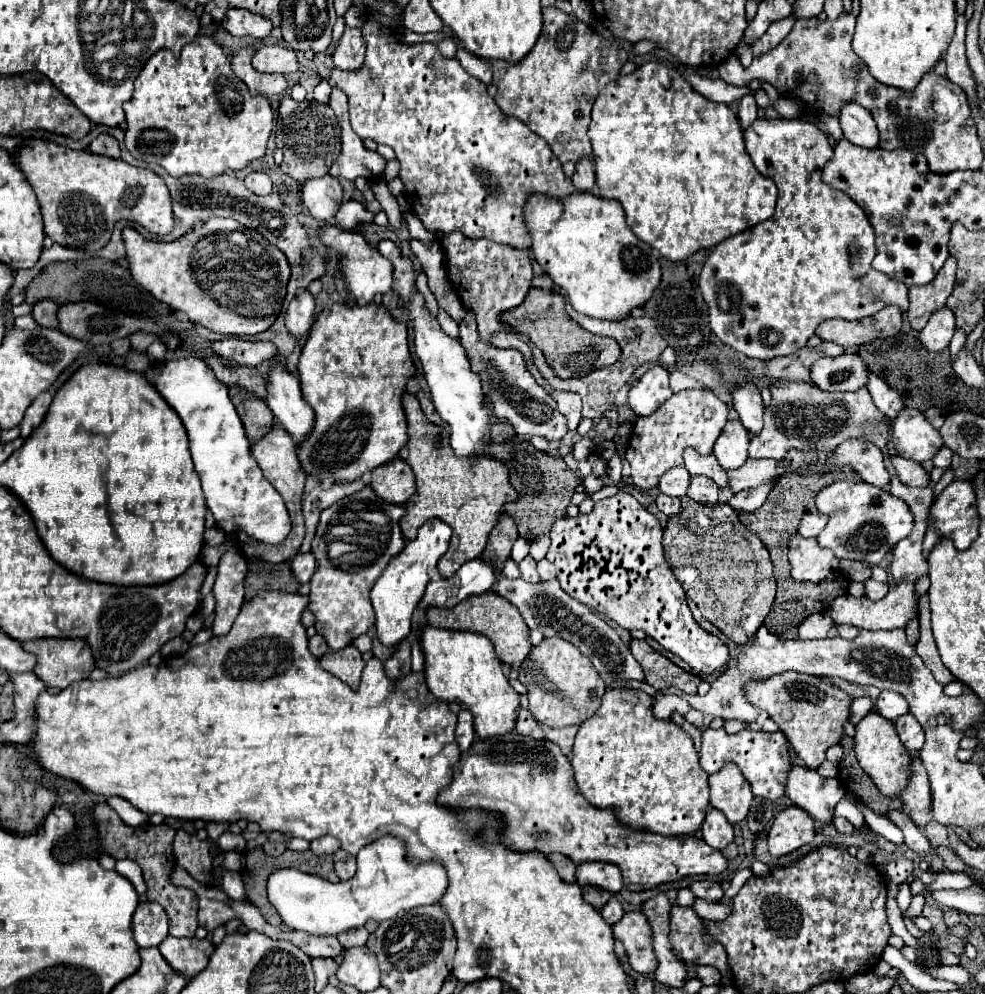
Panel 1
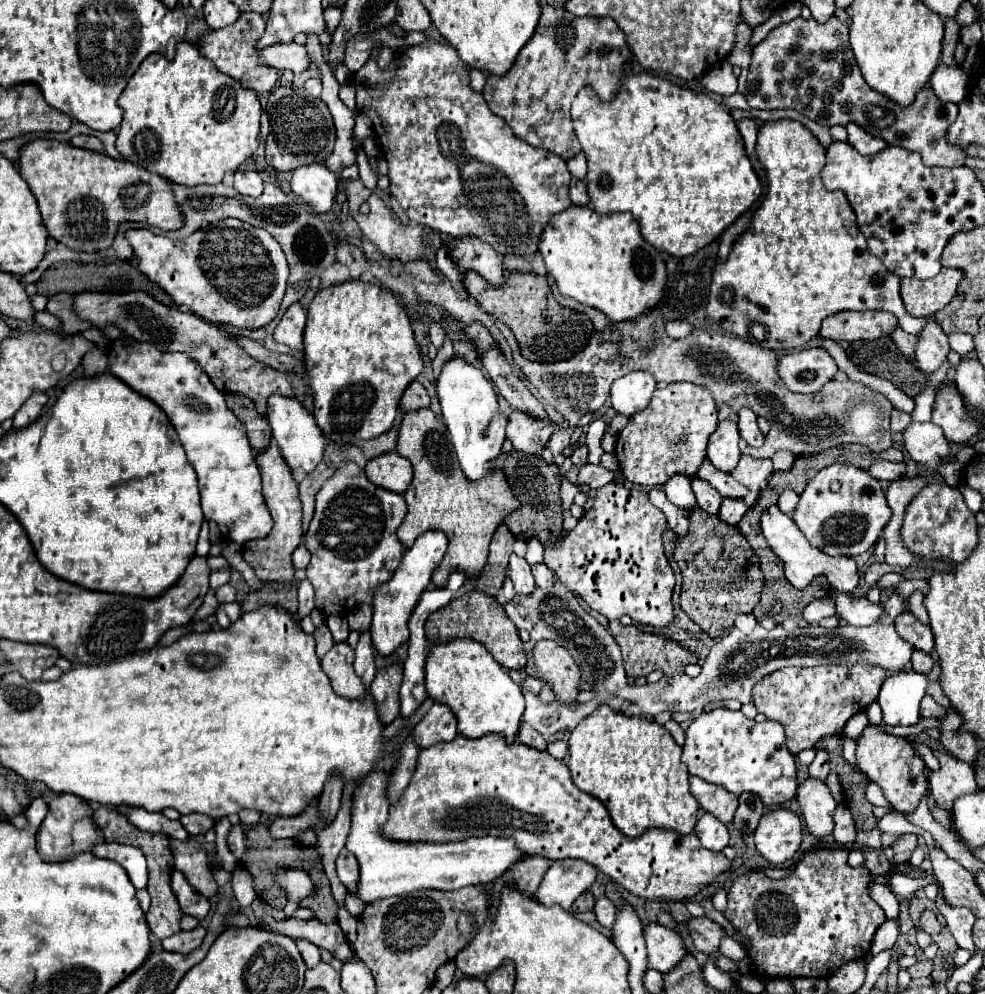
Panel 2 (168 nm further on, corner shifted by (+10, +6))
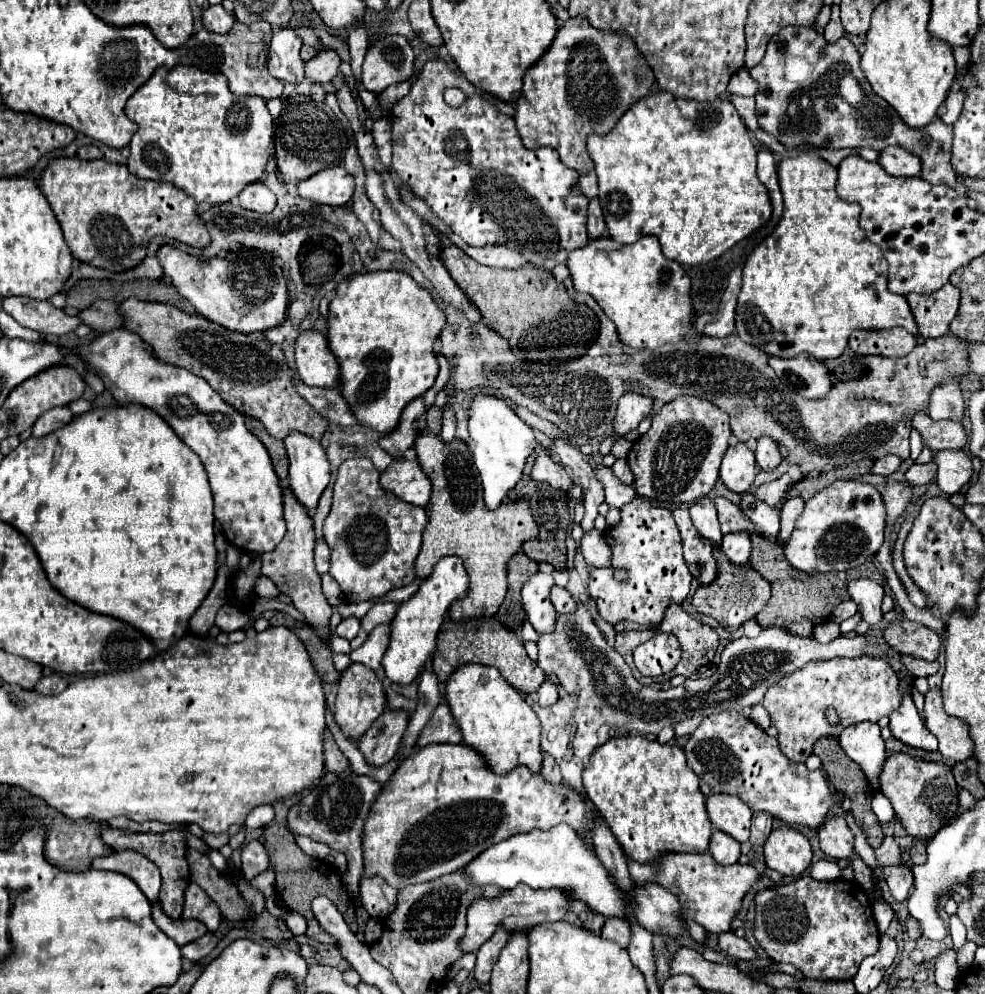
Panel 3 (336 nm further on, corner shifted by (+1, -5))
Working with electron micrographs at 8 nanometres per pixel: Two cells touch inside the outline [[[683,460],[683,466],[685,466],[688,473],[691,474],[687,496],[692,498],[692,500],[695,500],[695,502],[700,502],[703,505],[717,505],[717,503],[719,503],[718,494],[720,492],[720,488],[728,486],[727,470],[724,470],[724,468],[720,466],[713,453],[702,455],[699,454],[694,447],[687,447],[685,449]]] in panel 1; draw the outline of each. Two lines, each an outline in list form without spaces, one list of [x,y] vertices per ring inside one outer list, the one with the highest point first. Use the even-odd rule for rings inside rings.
[[[687,447],[683,453],[686,470],[691,475],[702,475],[716,482],[719,488],[728,486],[727,470],[720,466],[713,453],[708,455],[699,454],[694,447]]]
[[[691,475],[687,496],[695,500],[695,502],[700,502],[707,506],[717,505],[719,503],[719,492],[720,488],[718,484],[710,481],[710,478],[702,475]]]

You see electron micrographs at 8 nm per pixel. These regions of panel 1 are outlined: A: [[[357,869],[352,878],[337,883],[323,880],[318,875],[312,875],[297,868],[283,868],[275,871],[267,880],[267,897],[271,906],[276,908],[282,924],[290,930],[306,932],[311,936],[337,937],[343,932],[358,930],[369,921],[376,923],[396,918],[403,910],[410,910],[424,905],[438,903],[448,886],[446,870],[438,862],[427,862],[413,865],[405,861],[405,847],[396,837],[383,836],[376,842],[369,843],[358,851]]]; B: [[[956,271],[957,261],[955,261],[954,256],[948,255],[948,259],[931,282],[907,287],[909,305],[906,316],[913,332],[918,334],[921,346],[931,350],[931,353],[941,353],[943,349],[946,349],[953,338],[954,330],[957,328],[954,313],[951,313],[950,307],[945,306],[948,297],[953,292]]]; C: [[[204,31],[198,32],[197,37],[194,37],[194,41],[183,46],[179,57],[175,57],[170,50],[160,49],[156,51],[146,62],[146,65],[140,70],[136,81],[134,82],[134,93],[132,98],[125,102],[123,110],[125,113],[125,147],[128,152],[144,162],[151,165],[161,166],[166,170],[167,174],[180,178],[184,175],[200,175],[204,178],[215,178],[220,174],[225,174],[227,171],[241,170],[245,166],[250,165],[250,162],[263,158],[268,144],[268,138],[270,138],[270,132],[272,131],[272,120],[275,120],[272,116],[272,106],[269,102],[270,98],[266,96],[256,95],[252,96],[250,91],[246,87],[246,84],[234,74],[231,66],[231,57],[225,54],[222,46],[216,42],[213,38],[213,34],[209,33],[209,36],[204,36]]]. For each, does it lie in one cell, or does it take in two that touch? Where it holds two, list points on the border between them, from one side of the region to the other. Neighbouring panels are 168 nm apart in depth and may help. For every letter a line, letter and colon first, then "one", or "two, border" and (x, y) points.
A: one
B: two, border (944, 306), (936, 309), (921, 329), (916, 332)
C: one

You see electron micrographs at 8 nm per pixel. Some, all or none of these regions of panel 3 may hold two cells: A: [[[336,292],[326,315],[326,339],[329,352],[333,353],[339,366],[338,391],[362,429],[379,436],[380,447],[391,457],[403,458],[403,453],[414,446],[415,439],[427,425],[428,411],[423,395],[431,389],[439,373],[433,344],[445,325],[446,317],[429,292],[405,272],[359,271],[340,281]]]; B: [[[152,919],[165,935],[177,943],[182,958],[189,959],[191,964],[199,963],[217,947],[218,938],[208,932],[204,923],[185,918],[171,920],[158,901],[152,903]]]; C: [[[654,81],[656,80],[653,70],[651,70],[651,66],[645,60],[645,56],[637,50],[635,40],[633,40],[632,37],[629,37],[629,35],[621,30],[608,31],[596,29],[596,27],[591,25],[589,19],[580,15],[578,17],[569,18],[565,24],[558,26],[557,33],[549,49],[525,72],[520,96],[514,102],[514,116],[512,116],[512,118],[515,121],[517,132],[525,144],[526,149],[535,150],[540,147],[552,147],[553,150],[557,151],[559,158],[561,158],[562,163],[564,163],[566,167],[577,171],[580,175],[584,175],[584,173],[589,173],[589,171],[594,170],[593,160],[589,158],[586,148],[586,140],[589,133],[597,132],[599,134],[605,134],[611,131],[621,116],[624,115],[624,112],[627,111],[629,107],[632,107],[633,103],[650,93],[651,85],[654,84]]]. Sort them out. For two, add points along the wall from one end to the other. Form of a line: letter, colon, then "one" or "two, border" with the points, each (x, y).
A: two, border (422, 396), (413, 398), (405, 406), (400, 412), (396, 428), (391, 433), (379, 437)
B: two, border (208, 932), (191, 942), (187, 942), (180, 948)
C: one

